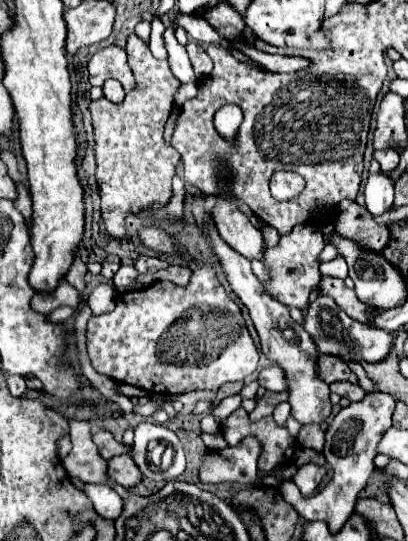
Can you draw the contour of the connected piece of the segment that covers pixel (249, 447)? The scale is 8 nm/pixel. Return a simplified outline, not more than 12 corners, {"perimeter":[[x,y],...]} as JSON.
{"perimeter":[[260,440],[206,450],[202,484],[252,484]]}

